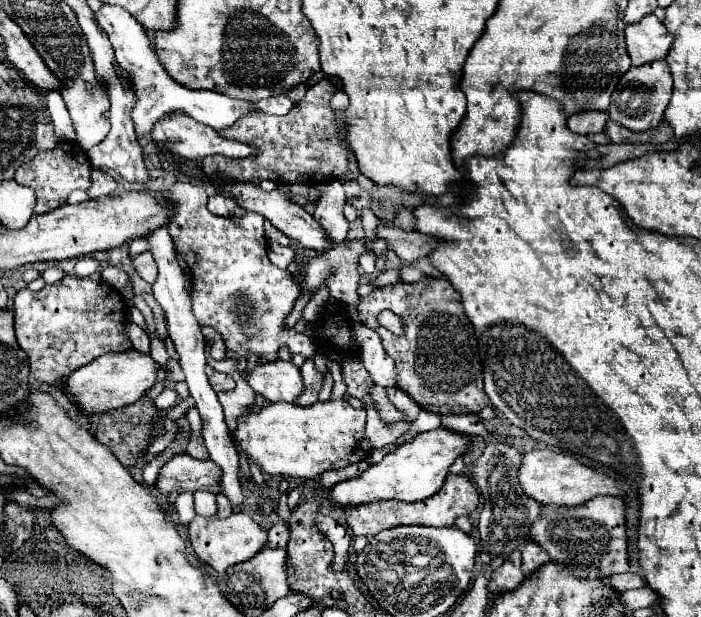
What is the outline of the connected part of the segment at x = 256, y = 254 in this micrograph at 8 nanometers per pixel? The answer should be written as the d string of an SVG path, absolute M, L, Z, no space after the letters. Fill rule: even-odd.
M175 181L167 191L167 199L171 211L167 225L169 235L191 271L193 315L199 325L217 329L227 349L243 359L247 359L247 353L259 353L261 361L275 361L281 345L287 345L291 353L301 353L311 359L317 351L311 337L295 333L293 329L283 329L285 317L291 313L297 299L297 281L289 271L269 261L263 215L213 215L207 209L207 195L191 181Z

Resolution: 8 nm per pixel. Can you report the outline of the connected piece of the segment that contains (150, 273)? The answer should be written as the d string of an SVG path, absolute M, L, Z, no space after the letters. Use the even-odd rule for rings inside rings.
M147 251L141 253L141 255L137 255L137 257L133 259L133 267L135 267L135 271L141 275L143 281L155 283L155 279L157 279L157 265L155 265L155 259L153 259Z

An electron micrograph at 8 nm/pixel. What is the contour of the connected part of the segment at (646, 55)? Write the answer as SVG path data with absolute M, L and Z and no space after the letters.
M645 15L641 21L625 25L623 33L633 65L665 59L673 41L665 25L655 15Z

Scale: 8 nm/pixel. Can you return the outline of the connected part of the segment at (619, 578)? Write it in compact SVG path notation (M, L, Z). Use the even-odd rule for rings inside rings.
M621 573L621 575L611 575L605 583L615 587L617 591L627 591L627 589L639 589L645 585L645 581L635 575L635 573Z

